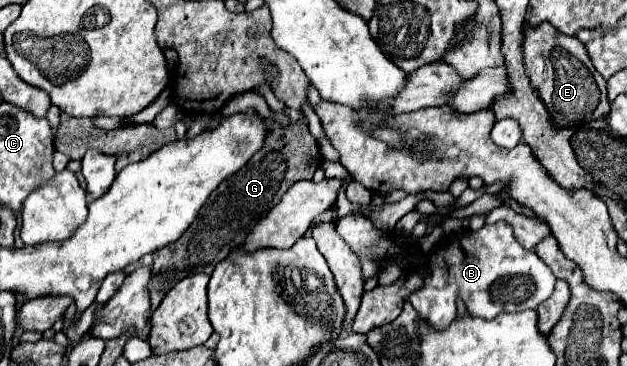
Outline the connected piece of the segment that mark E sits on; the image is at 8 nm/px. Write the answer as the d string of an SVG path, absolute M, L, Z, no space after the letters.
M543 23L539 27L525 27L523 57L531 85L545 103L553 127L565 129L579 121L595 121L609 115L605 79L595 71L581 41L561 35L549 23Z

